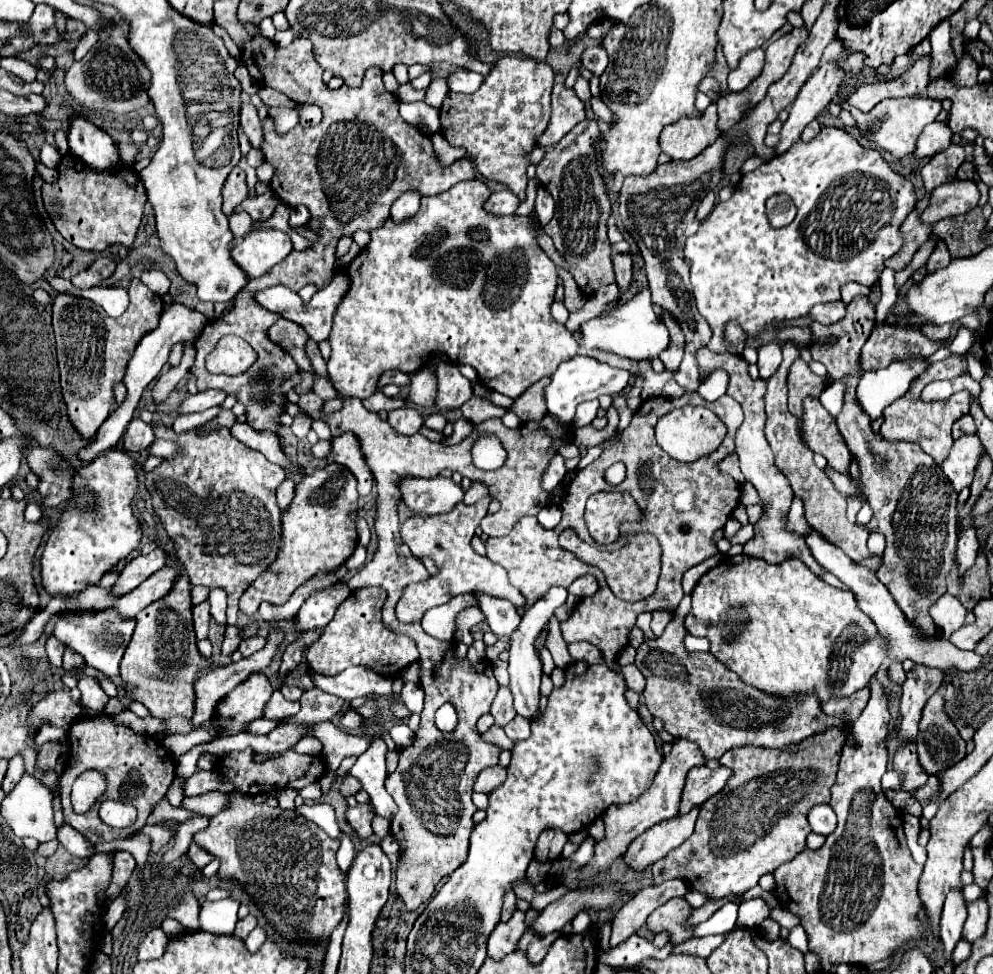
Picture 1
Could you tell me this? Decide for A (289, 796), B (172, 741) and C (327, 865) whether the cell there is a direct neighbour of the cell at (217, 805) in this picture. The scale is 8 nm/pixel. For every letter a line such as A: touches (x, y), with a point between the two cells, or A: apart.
A: apart
B: apart
C: touches (224, 809)

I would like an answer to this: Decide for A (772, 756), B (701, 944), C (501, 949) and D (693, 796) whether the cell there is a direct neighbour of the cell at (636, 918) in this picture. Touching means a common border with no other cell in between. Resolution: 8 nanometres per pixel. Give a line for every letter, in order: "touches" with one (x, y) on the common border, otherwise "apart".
A: touches (673, 878)
B: apart
C: apart
D: apart

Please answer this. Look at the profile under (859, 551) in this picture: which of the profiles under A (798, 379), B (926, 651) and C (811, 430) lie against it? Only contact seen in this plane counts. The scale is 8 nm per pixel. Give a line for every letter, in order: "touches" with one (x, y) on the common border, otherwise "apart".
A: touches (787, 390)
B: touches (833, 543)
C: touches (804, 437)

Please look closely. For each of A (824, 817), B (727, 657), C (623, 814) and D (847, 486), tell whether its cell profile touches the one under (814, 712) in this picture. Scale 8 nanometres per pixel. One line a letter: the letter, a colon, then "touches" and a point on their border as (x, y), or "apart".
A: apart
B: touches (756, 687)
C: touches (696, 744)
D: apart

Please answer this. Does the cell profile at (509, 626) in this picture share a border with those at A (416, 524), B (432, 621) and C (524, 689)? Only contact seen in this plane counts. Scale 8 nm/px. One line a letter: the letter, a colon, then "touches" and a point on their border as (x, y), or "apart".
A: touches (496, 597)
B: touches (477, 600)
C: touches (515, 628)

